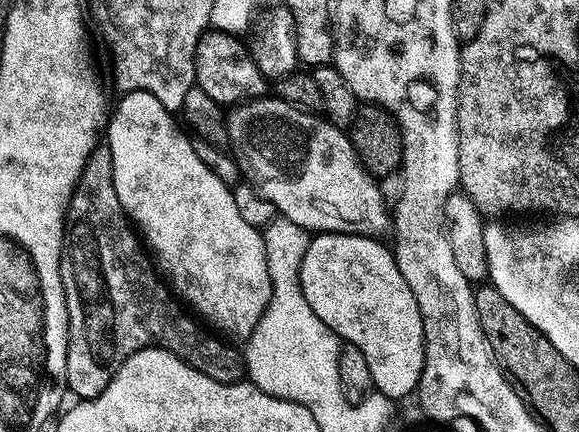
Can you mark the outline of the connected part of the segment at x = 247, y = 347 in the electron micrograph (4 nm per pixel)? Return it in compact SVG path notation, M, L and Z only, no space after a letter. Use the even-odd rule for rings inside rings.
M271 272L269 278L273 282L273 294L270 295L268 306L263 309L260 322L255 324L253 334L244 344L245 371L249 381L264 393L298 403L312 414L346 412L349 395L338 396L338 392L345 389L339 376L341 341L308 305L300 282L294 280L294 272Z

